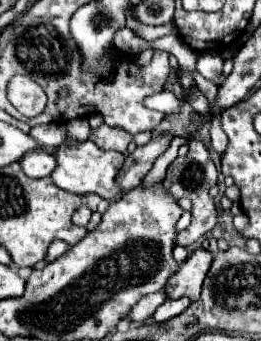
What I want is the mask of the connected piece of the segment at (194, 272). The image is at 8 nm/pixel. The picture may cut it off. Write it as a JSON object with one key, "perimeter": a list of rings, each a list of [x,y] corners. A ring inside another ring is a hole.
{"perimeter":[[[201,247],[195,253],[191,253],[189,259],[183,263],[183,267],[165,285],[169,299],[189,297],[191,301],[197,301],[201,295],[203,279],[207,275],[211,263],[213,263],[213,253],[209,253]]]}

